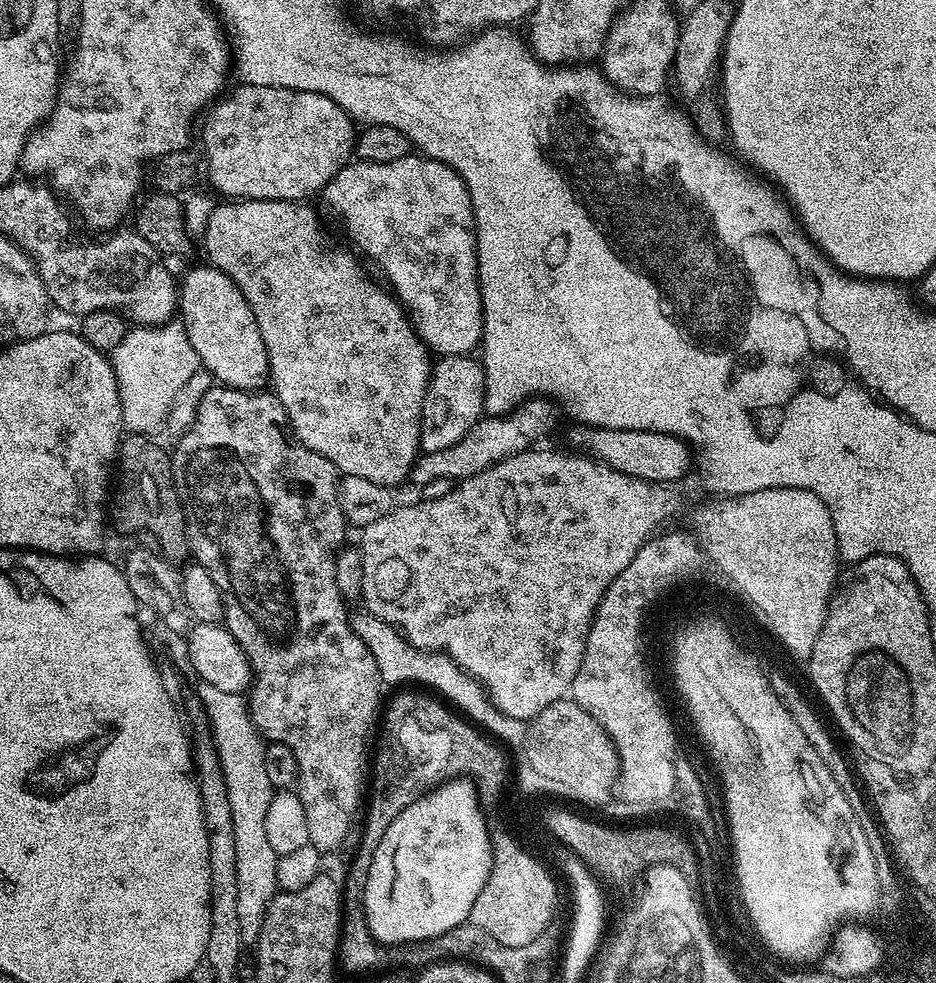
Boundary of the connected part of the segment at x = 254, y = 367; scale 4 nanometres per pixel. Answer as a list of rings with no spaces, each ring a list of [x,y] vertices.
[[[211,266],[192,268],[179,281],[180,303],[178,316],[190,338],[190,346],[198,354],[203,371],[209,372],[221,385],[236,388],[239,392],[254,392],[263,389],[269,383],[268,355],[262,342],[262,334],[258,330],[258,322],[254,322],[254,314],[246,302],[246,298],[238,290],[238,286],[224,272]]]

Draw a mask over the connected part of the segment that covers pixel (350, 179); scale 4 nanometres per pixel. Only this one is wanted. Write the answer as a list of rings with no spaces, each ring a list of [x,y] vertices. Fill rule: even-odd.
[[[423,154],[381,164],[349,162],[324,187],[322,199],[340,215],[345,234],[380,267],[392,295],[410,313],[412,327],[425,348],[437,357],[462,356],[481,343],[484,311],[476,272],[476,221],[468,188],[453,168]]]

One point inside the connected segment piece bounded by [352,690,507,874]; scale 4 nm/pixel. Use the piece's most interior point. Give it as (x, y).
(424, 745)

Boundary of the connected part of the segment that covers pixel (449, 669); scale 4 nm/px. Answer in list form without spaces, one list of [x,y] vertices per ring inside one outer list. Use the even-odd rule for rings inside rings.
[[[367,610],[359,611],[351,613],[352,631],[358,634],[358,638],[362,638],[362,642],[368,647],[370,654],[374,654],[374,662],[378,662],[378,674],[385,685],[423,686],[425,689],[443,697],[453,709],[463,713],[473,725],[486,731],[492,731],[500,741],[523,741],[525,739],[525,721],[503,716],[502,713],[496,711],[476,679],[462,671],[454,661],[449,660],[443,654],[423,652],[420,648],[415,648],[414,645],[408,643],[407,639],[397,629],[393,628],[391,624],[387,624],[382,618],[372,615]],[[420,684],[425,684],[425,686]]]

